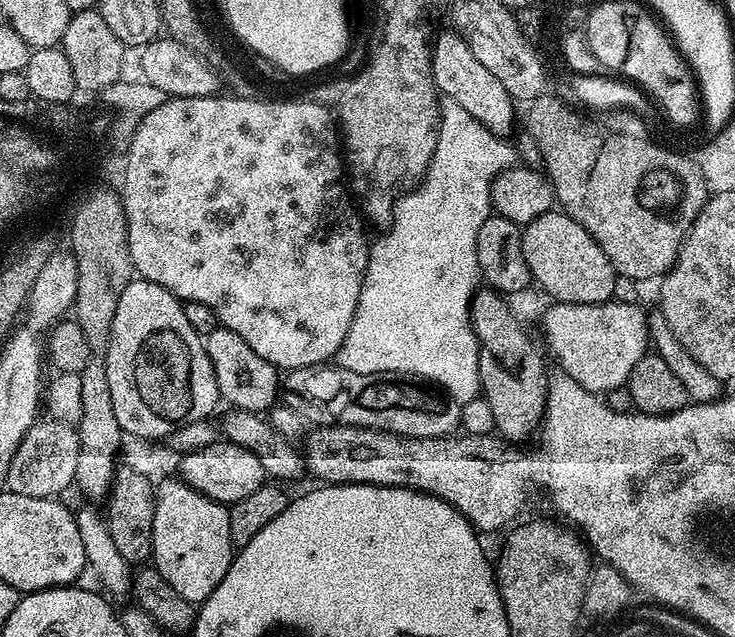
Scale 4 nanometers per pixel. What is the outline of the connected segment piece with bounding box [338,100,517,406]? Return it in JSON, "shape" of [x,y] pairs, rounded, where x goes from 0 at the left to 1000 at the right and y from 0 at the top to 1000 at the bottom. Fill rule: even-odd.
{"shape":[[[610,157],[608,160],[600,162],[599,166],[599,209],[596,210],[596,229],[590,235],[590,248],[585,254],[582,262],[582,270],[578,273],[577,281],[566,290],[565,295],[550,303],[543,314],[539,316],[539,323],[536,328],[536,338],[533,341],[533,353],[521,366],[522,370],[518,377],[507,375],[505,378],[502,392],[501,392],[501,422],[495,432],[495,447],[493,449],[493,462],[487,468],[487,480],[482,487],[482,505],[476,505],[476,518],[471,524],[471,531],[465,537],[460,554],[460,570],[469,578],[471,581],[482,581],[482,587],[509,587],[516,590],[518,587],[543,587],[544,590],[565,590],[567,593],[576,593],[584,600],[592,600],[597,608],[603,609],[616,628],[620,628],[629,637],[642,626],[652,623],[654,620],[656,611],[653,608],[653,576],[650,575],[650,556],[653,554],[653,545],[648,535],[648,526],[642,516],[642,501],[637,488],[642,479],[642,463],[646,462],[650,455],[650,444],[654,438],[653,419],[650,418],[650,361],[656,361],[656,349],[661,349],[664,339],[671,338],[672,328],[669,325],[669,287],[675,283],[675,278],[680,275],[682,270],[690,267],[690,264],[698,262],[703,256],[702,239],[699,234],[691,228],[693,221],[690,218],[673,214],[667,203],[661,198],[656,198],[656,192],[650,192],[650,185],[639,185],[639,179],[634,179],[634,173],[629,173],[629,166],[623,166],[623,160],[616,157]]]}

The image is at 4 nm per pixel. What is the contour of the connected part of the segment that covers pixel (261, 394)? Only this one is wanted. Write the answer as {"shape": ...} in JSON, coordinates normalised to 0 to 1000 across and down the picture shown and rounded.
{"shape":[[[294,513],[276,529],[278,548],[291,575],[291,593],[297,600],[301,630],[316,641],[328,641],[336,647],[363,648],[377,633],[384,615],[384,590],[374,571],[362,568],[356,556],[346,556],[324,524],[312,515]]]}

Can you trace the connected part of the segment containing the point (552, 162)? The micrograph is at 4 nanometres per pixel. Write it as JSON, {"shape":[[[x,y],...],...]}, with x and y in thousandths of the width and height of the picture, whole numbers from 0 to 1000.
{"shape":[[[736,148],[717,165],[718,170],[718,207],[724,212],[728,237],[737,242],[740,250],[740,270],[751,286],[751,297],[756,300],[756,320],[771,336],[781,342],[781,349],[790,352],[797,361],[797,367],[803,367],[803,374],[808,374],[808,380],[814,380],[814,386],[819,386],[819,399],[824,399],[824,405],[830,405],[833,422],[839,430],[857,436],[867,443],[878,443],[876,440],[891,441],[894,436],[902,435],[903,429],[913,424],[916,414],[920,413],[920,402],[925,396],[925,389],[931,383],[931,375],[936,370],[936,364],[941,359],[941,350],[950,342],[950,336],[958,328],[958,319],[963,316],[966,300],[958,286],[956,273],[952,270],[950,259],[940,243],[929,245],[925,239],[913,239],[909,232],[902,232],[898,226],[891,226],[882,215],[882,201],[875,195],[869,181],[861,179],[859,174],[833,173],[823,188],[804,188],[800,182],[788,182],[781,171],[773,163],[766,163],[756,151],[746,151],[747,148]]]}

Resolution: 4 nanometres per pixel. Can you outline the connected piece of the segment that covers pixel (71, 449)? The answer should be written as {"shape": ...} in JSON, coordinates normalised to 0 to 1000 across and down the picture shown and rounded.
{"shape":[[[69,656],[49,662],[30,688],[23,710],[14,725],[10,771],[35,776],[41,782],[76,782],[99,765],[106,738],[106,700],[109,689],[97,666],[80,666]]]}

